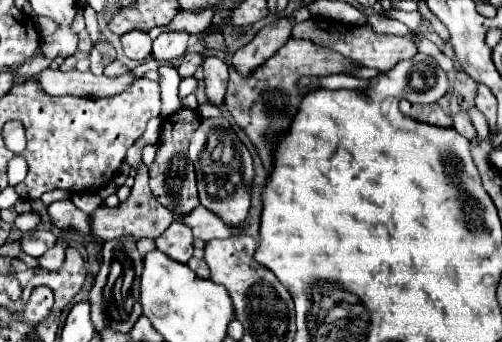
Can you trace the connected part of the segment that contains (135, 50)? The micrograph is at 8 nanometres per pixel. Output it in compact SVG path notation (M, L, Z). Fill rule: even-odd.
M131 30L131 32L121 36L121 44L123 44L123 50L125 50L127 58L143 60L151 54L151 36L149 36L149 32Z

